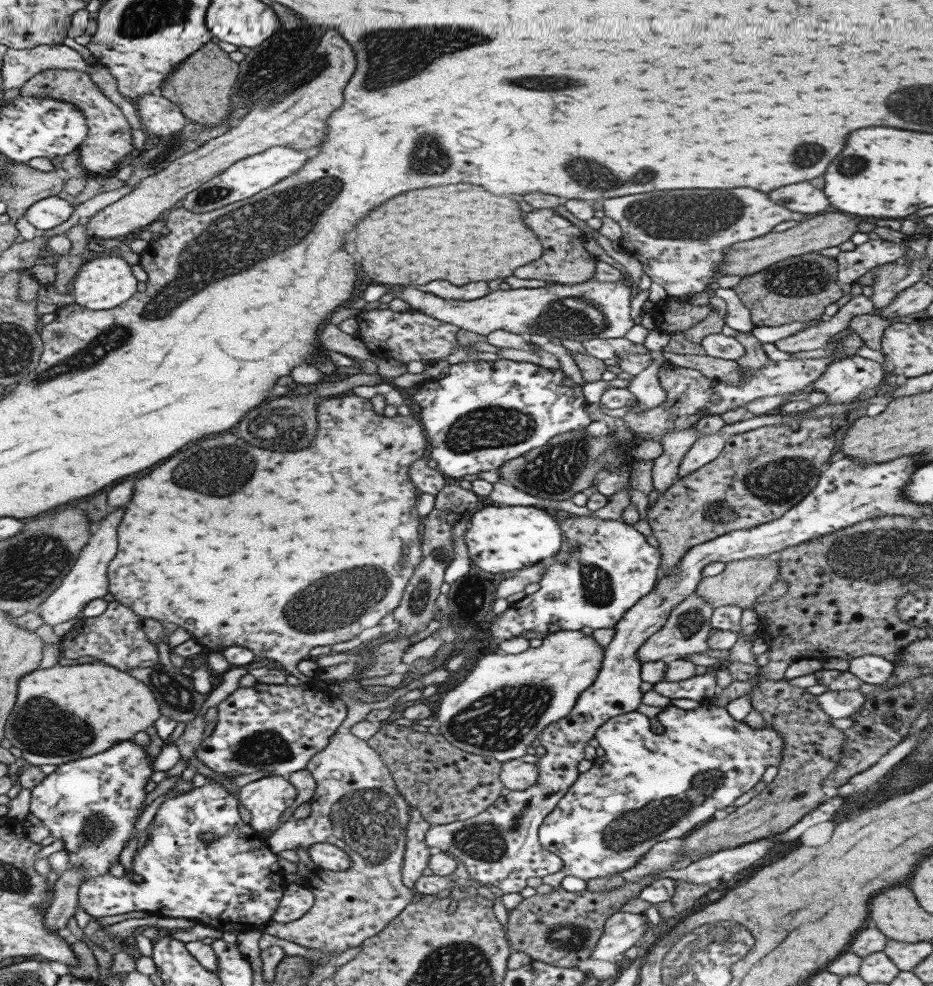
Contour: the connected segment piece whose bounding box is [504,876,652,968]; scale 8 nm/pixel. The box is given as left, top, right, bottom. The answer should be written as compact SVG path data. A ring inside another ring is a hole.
M652 876L644 877L637 882L624 882L623 886L617 886L607 892L589 892L587 889L581 892L567 892L561 886L554 887L554 890L547 894L535 893L531 897L523 898L515 908L507 912L505 924L507 943L511 952L521 951L533 961L539 961L557 967L576 967L581 960L589 958L591 951L596 946L597 940L603 930L603 925L608 916L615 914L619 908L629 899L639 896L639 891L652 882Z

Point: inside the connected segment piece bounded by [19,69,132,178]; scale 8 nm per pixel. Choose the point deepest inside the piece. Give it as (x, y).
(108, 140)

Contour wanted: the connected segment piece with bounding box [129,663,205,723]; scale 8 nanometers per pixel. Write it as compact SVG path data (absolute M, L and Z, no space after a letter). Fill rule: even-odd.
M155 663L145 668L131 668L129 676L141 680L155 692L159 714L175 722L193 720L205 700L205 696L193 688L190 677L181 674L177 667L165 670L160 663Z

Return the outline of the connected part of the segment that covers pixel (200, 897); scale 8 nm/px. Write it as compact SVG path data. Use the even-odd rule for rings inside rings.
M208 779L205 785L163 800L157 806L150 825L143 846L132 858L131 872L124 872L119 877L107 873L84 880L77 892L76 906L83 908L91 917L144 911L158 917L188 918L221 932L261 929L267 924L283 895L285 874L263 837L240 820L235 796ZM206 833L214 835L210 842L202 842ZM134 874L141 877L141 882L130 880Z

